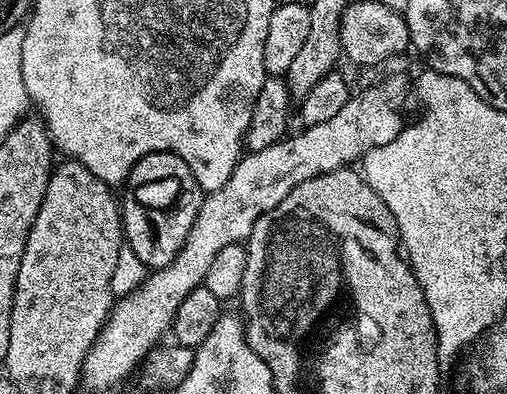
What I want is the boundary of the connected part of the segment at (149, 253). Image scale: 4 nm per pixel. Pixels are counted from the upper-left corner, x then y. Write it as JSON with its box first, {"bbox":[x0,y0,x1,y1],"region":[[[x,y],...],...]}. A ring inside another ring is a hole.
{"bbox":[122,151,202,269],"region":[[[155,151],[149,154],[154,169],[160,171],[180,171],[178,175],[164,175],[148,179],[146,185],[138,189],[134,181],[134,173],[128,174],[127,190],[122,195],[122,218],[124,221],[124,237],[126,247],[131,254],[136,255],[145,268],[155,269],[165,267],[178,257],[190,229],[194,225],[194,217],[198,217],[202,192],[200,182],[196,180],[196,174],[178,157],[169,151]],[[134,213],[146,213],[146,215],[134,215]]]}

